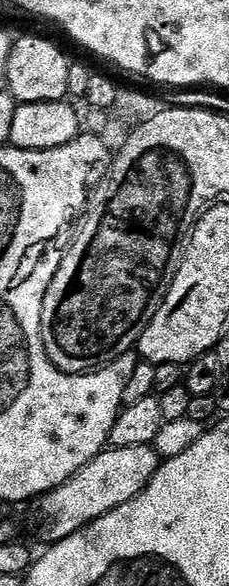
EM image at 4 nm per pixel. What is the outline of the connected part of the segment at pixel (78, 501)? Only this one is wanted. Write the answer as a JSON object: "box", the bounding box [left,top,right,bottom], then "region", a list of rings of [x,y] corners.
{"box":[41,446,160,545],"region":[[[153,446],[110,447],[101,451],[67,483],[41,496],[42,535],[47,539],[45,542],[53,545],[61,539],[72,537],[72,533],[104,517],[104,513],[124,505],[124,501],[132,501],[132,497],[139,495],[149,485],[159,466],[160,460]]]}

